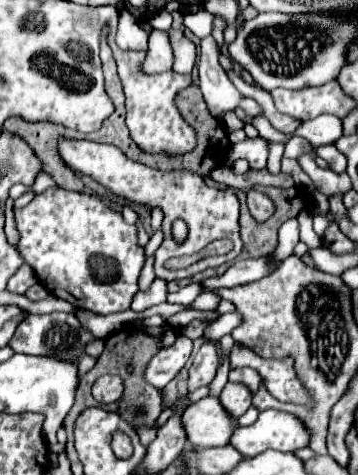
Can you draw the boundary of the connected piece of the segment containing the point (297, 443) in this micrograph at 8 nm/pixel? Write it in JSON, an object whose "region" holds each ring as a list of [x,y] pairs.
{"region":[[[268,409],[262,411],[256,423],[248,427],[236,427],[230,445],[238,447],[242,455],[254,457],[268,449],[296,451],[310,445],[310,429],[292,413]]]}

